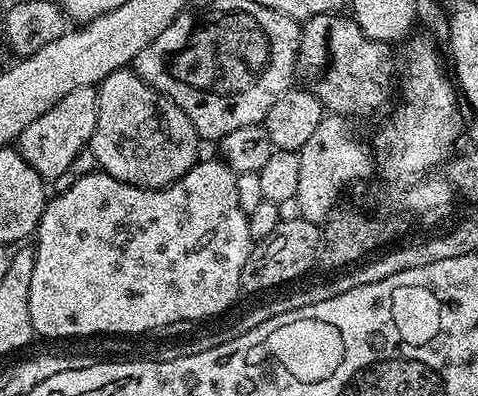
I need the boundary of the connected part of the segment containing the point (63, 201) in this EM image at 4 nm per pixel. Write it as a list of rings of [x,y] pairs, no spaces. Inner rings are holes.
[[[201,158],[178,181],[168,187],[135,187],[118,181],[99,169],[74,181],[70,189],[53,194],[45,202],[40,224],[34,236],[34,277],[30,277],[30,321],[37,336],[68,339],[71,335],[140,335],[143,331],[156,331],[159,327],[172,327],[175,323],[188,323],[191,319],[208,319],[220,315],[241,294],[242,265],[246,265],[248,252],[254,241],[248,228],[248,212],[238,205],[237,174],[219,158]]]

